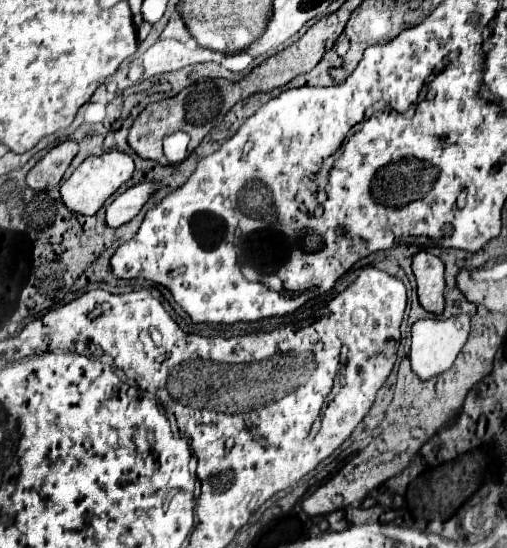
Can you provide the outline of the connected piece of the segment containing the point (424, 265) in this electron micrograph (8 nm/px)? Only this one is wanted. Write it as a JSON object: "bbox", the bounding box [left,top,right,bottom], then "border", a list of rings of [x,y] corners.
{"bbox":[413,251,445,315],"border":[[[421,251],[413,257],[413,273],[417,279],[419,303],[425,311],[429,311],[433,315],[441,315],[443,307],[445,307],[443,269],[445,269],[443,261],[435,255]]]}

